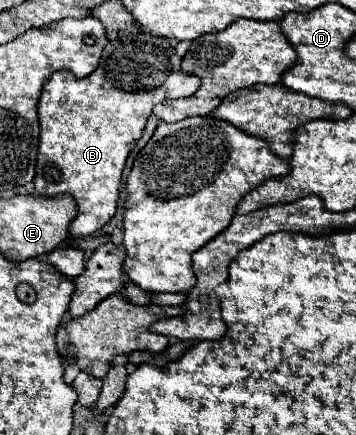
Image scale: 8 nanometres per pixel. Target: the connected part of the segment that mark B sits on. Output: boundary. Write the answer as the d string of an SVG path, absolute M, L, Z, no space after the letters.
M137 33L133 35L133 41L121 41L121 39L111 41L103 49L103 57L97 71L85 79L75 79L71 71L55 71L49 77L49 81L43 85L43 93L39 99L41 139L37 155L35 193L37 195L69 193L75 197L79 211L71 223L71 235L77 237L91 235L99 231L115 215L125 161L133 151L135 143L141 139L147 119L153 111L153 105L165 99L191 97L199 87L201 87L199 77L181 71L181 57L175 53L173 43L169 39L151 33Z

